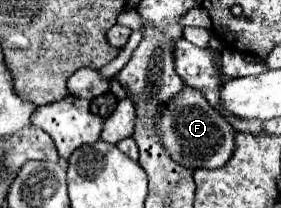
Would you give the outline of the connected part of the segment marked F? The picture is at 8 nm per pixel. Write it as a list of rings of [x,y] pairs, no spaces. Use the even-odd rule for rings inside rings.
[[[184,85],[184,89],[158,111],[154,129],[158,133],[158,141],[164,145],[164,149],[168,149],[172,161],[192,171],[224,167],[234,153],[234,127],[208,105],[198,89],[188,89],[188,85]]]

